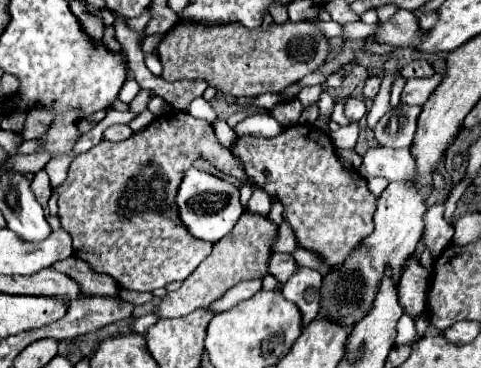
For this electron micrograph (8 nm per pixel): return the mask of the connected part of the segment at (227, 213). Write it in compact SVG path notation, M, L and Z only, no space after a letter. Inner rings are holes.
M190 167L184 173L184 181L178 189L176 203L180 207L180 217L190 229L190 233L198 239L212 241L212 243L220 241L226 233L230 233L230 229L236 225L236 221L244 213L244 207L240 203L240 189L236 185L220 177L214 177L210 173L198 171L194 167Z

